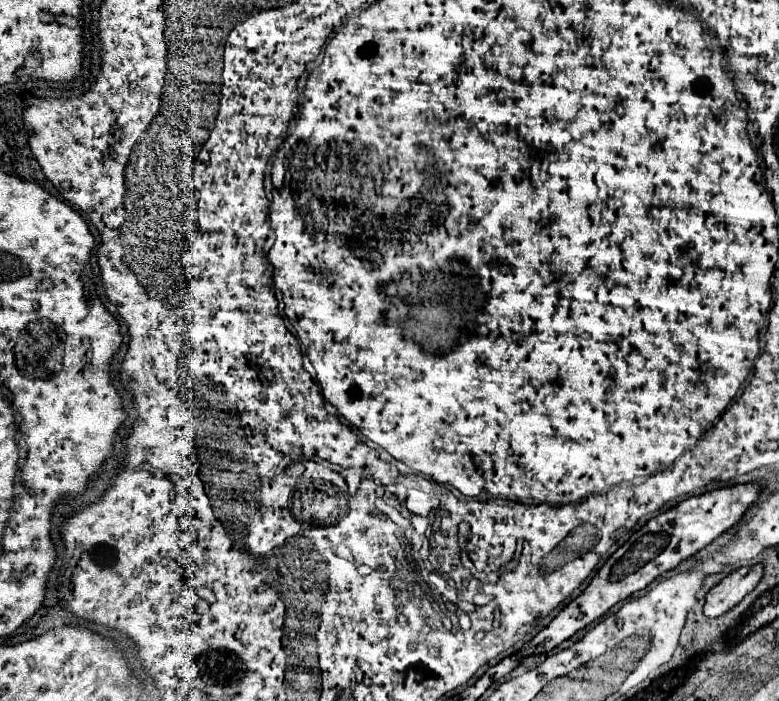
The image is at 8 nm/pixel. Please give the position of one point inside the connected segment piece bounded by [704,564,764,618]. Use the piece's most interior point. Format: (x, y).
(724, 596)

